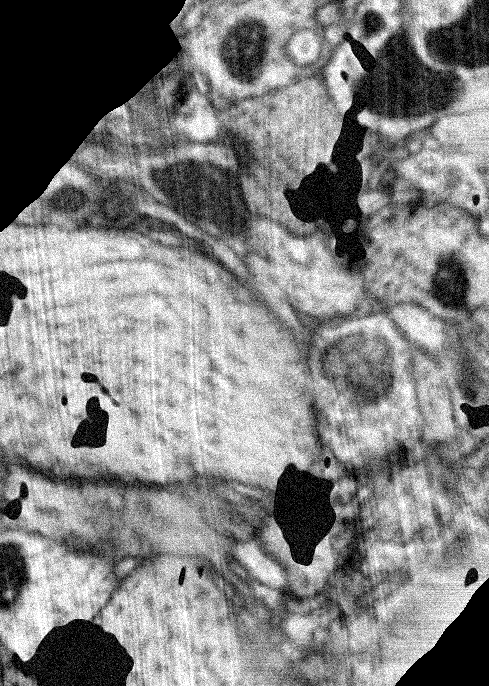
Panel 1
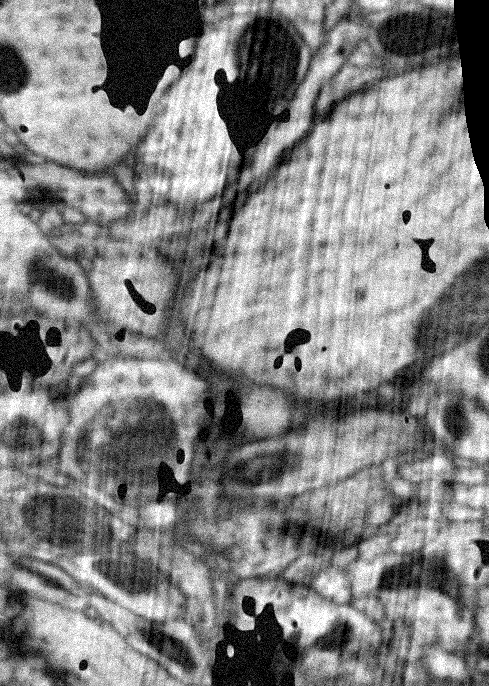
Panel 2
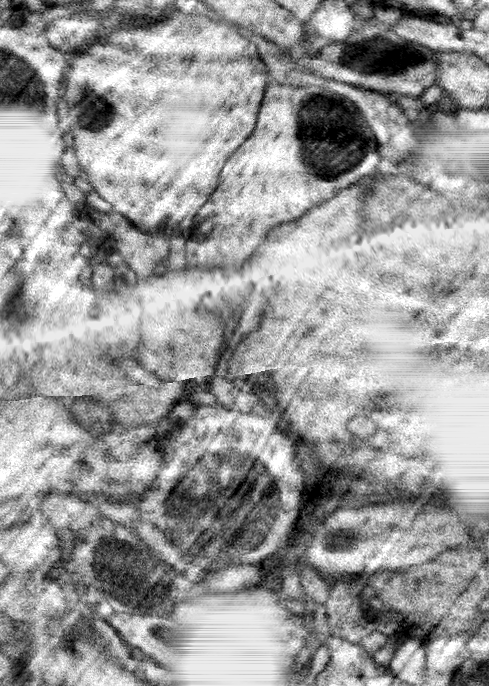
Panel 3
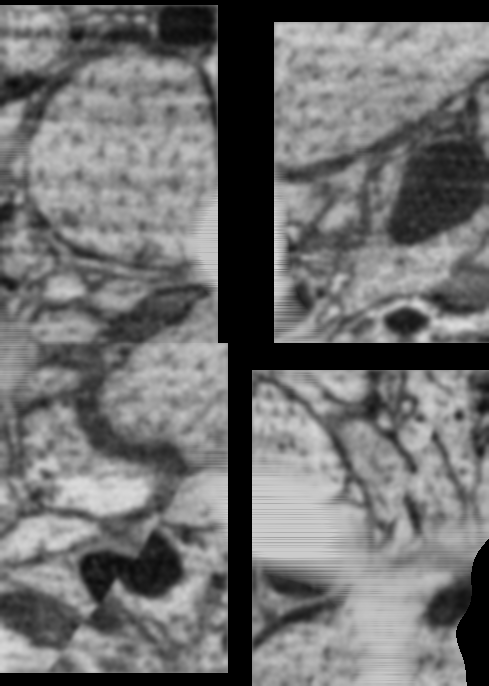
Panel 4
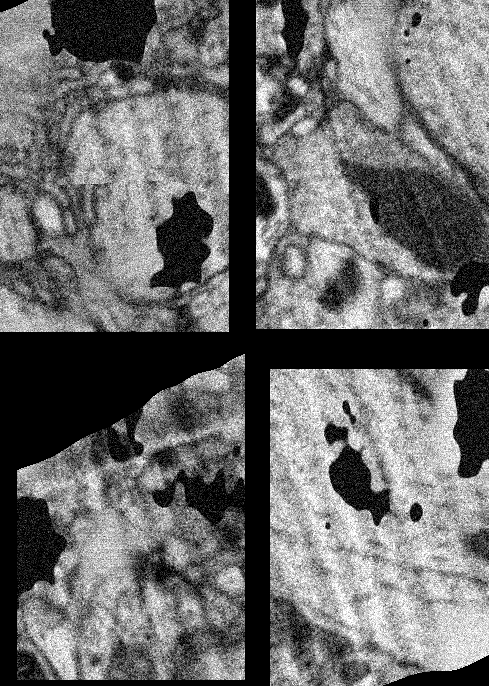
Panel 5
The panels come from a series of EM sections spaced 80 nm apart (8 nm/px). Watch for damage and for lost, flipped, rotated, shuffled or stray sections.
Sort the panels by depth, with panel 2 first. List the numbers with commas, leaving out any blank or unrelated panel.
2, 3, 1, 5, 4

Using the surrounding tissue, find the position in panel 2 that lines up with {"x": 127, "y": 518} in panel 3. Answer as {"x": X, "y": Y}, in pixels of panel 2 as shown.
{"x": 47, "y": 474}

